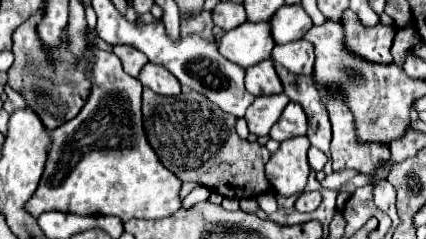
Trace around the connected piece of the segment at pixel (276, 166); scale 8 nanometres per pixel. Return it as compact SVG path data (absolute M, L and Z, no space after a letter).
M296 136L280 144L266 164L266 176L272 188L280 196L300 194L306 186L310 166L308 166L310 142L306 136Z

